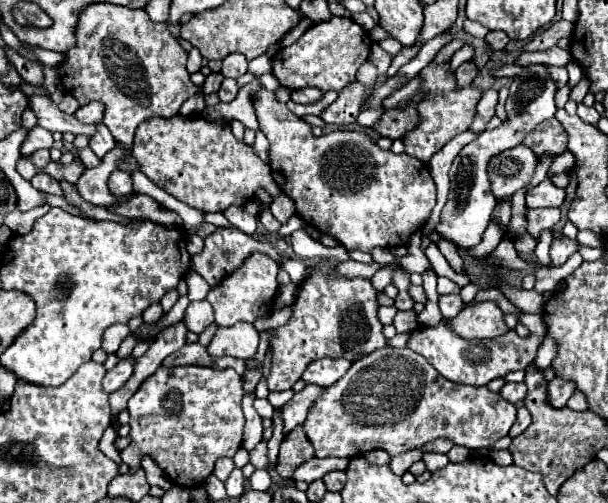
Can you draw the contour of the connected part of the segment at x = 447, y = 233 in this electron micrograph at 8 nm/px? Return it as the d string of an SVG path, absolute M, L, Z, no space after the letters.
M529 65L525 67L525 75L519 75L513 79L509 87L509 99L505 103L507 121L503 121L497 129L487 129L477 135L475 141L465 145L459 155L453 159L449 177L451 177L451 191L447 205L441 211L441 225L437 225L437 233L441 233L445 239L453 241L459 247L475 247L481 241L481 235L485 233L493 209L497 205L495 195L491 193L491 179L489 179L489 159L495 157L501 151L513 149L521 145L525 135L533 131L539 123L545 119L551 119L555 115L555 83L547 75L543 65Z

